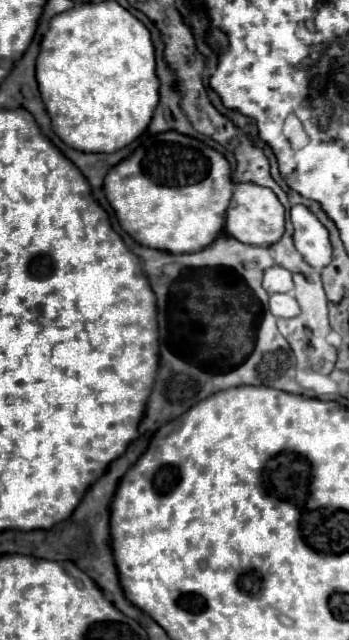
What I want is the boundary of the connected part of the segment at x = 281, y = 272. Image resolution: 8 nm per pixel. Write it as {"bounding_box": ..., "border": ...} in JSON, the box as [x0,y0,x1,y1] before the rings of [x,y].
{"bounding_box":[263,265,293,295],"border":[[[273,265],[265,271],[263,275],[263,289],[273,295],[273,293],[291,293],[293,291],[293,281],[291,273],[279,265]]]}

